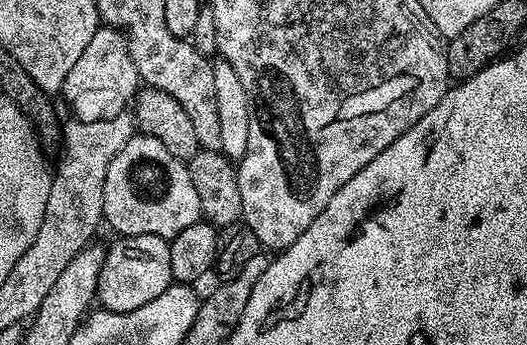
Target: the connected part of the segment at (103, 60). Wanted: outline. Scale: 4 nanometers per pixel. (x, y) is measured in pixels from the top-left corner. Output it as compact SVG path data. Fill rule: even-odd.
M100 26L93 38L89 38L89 46L85 46L81 58L77 58L77 66L69 70L61 96L67 99L74 119L104 120L128 111L140 87L137 66L133 66L126 36L118 28Z

